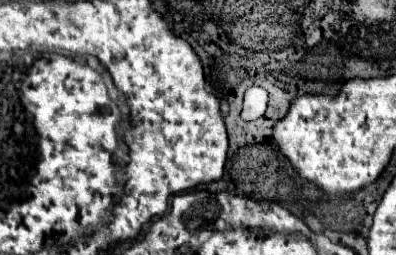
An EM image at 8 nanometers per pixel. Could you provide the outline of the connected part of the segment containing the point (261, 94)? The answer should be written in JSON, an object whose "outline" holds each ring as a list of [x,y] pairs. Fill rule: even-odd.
{"outline":[[[260,86],[248,88],[244,94],[244,106],[240,112],[242,120],[252,122],[252,120],[258,120],[260,116],[264,116],[266,102],[268,102],[268,92],[264,88],[260,88]]]}

